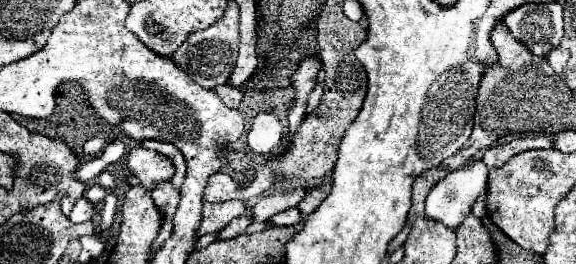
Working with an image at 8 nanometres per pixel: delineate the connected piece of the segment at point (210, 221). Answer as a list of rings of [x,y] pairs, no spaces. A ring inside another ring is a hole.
[[[203,200],[203,220],[199,230],[195,232],[195,238],[203,236],[203,234],[213,234],[219,232],[221,228],[225,228],[233,218],[243,216],[247,212],[247,202],[245,200],[231,200],[231,202],[207,202]]]

